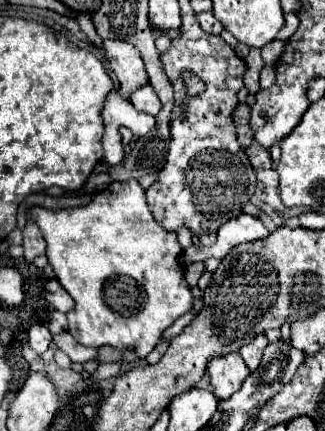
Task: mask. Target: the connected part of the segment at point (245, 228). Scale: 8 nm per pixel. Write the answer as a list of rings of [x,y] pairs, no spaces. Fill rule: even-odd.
[[[240,213],[238,217],[226,221],[220,229],[218,229],[218,239],[214,245],[196,247],[188,247],[182,252],[182,257],[188,261],[188,265],[198,261],[206,261],[210,257],[218,257],[224,259],[230,249],[234,249],[240,243],[250,243],[250,241],[258,241],[268,237],[268,229],[262,225],[260,219],[252,217],[252,215],[244,215]]]

